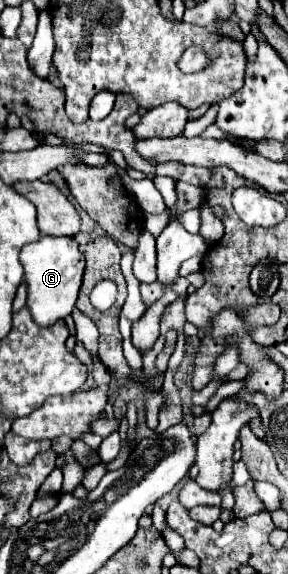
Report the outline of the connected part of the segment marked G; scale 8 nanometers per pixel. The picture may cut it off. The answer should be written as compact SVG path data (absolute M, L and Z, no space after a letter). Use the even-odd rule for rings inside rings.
M43 236L37 242L23 246L21 264L25 268L27 310L31 312L33 322L39 326L51 326L69 316L75 308L85 270L85 258L79 252L77 242L69 236Z

